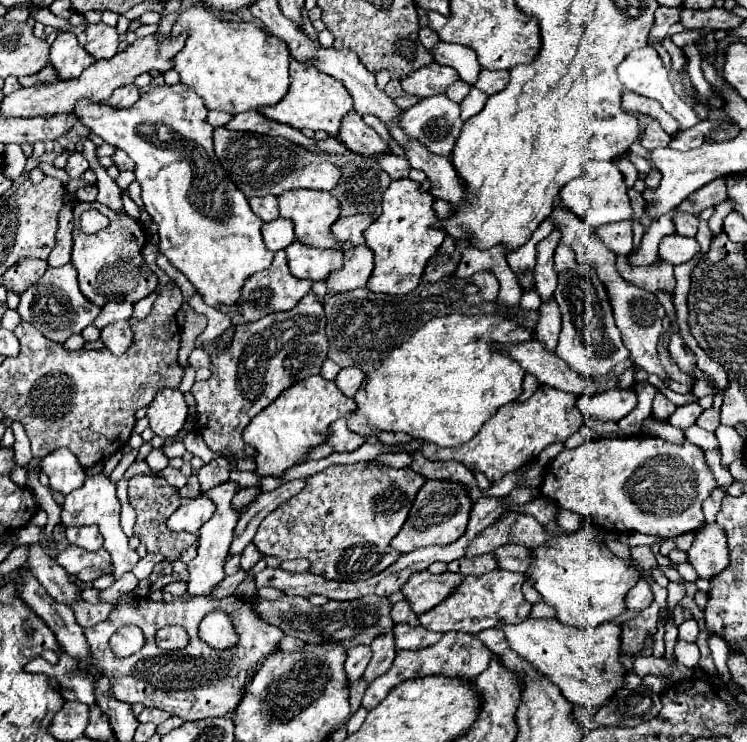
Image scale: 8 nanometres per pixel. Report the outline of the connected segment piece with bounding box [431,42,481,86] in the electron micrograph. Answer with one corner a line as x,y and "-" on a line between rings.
439,42
433,50
431,50
435,62
443,64
443,66
451,66
457,70
459,78
463,82
467,82
469,86
473,86
479,78
479,62
475,52
471,52
471,48
463,48
459,44
443,44

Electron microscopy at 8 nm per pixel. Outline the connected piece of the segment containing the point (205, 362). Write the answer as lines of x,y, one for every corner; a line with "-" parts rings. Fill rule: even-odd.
195,348
191,354
189,354
189,364
193,368
201,368
201,366
209,366
211,360
209,360
209,354
203,350
203,348

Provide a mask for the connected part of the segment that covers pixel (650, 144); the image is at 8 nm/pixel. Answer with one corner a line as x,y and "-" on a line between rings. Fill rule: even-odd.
657,120
649,122
645,132
643,132
643,136
641,136
641,144
647,150
655,150
659,146
667,146
669,142
671,142
671,136
665,134
665,130
661,128
661,124

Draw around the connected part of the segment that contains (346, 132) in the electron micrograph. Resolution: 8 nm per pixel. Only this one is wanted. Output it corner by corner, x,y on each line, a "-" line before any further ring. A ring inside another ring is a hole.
349,112
343,118
339,136
351,152
357,152
359,156
365,156
365,158
377,160
391,152
389,144
373,128
369,128
357,112

